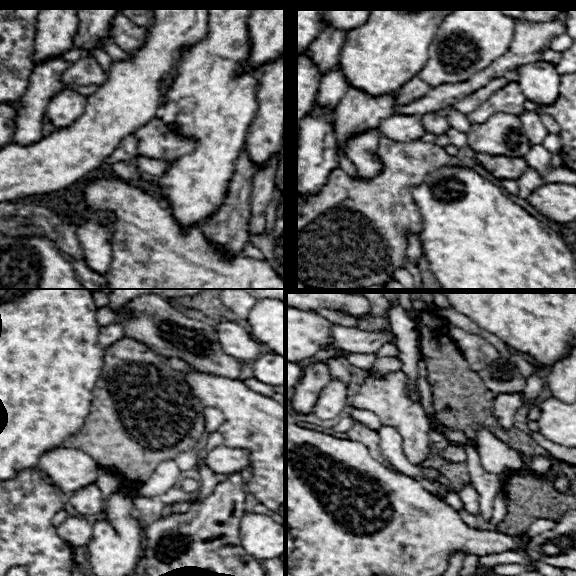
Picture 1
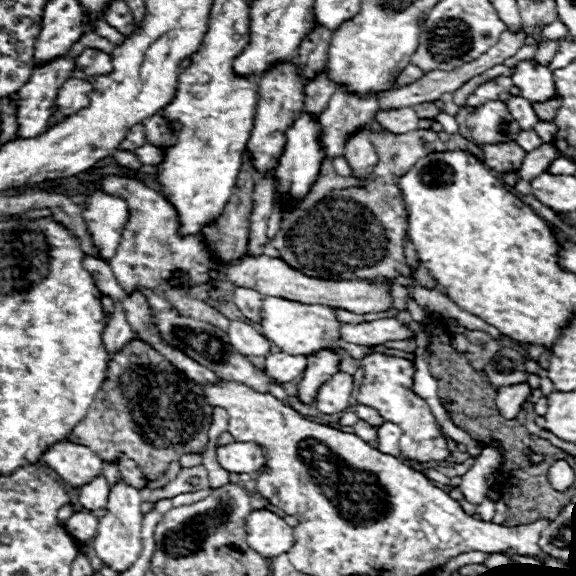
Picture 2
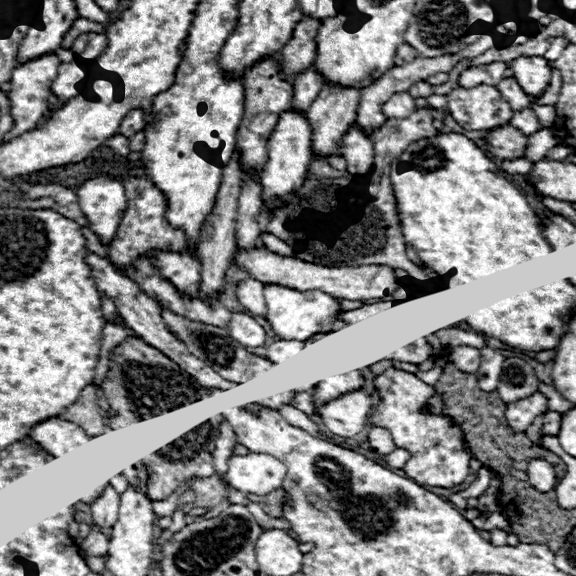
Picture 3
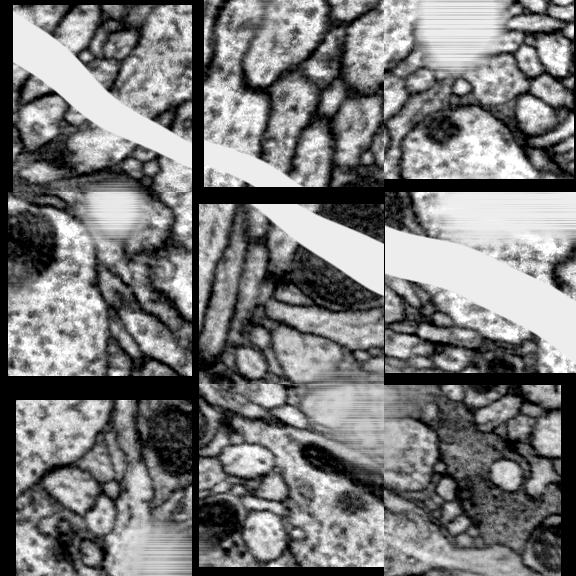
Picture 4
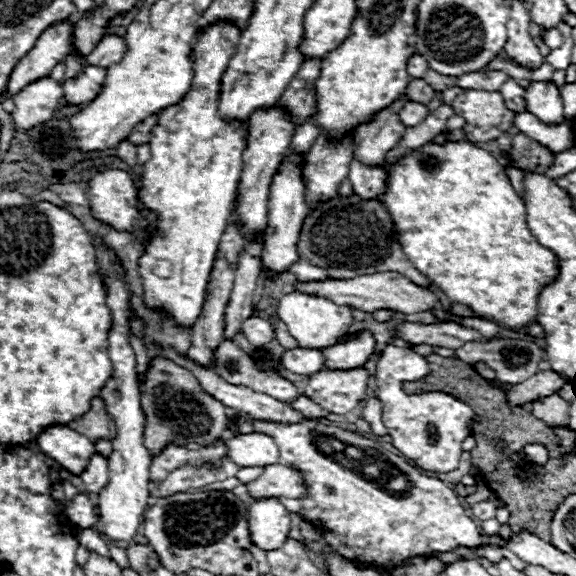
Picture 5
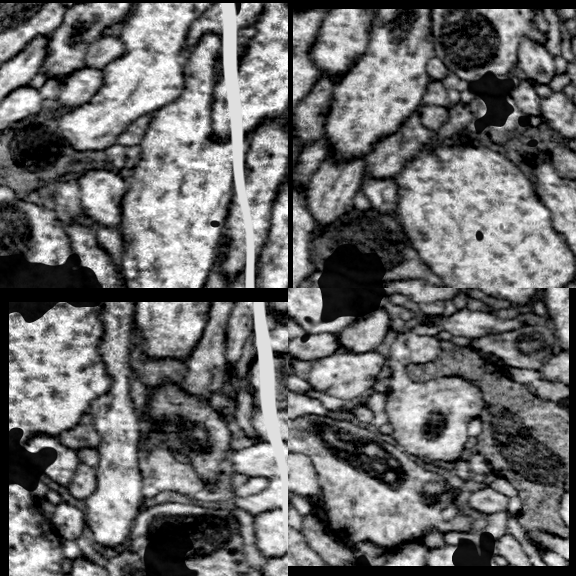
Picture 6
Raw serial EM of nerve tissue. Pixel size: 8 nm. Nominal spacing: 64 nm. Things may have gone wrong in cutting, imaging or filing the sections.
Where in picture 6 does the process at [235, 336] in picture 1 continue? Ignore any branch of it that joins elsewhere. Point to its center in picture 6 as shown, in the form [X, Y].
[283, 340]

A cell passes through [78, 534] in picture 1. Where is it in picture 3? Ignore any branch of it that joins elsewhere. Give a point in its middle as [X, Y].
[95, 545]

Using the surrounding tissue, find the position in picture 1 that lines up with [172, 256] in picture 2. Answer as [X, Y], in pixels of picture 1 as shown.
[167, 265]

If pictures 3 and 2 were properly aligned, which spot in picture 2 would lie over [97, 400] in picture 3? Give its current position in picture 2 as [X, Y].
[104, 414]

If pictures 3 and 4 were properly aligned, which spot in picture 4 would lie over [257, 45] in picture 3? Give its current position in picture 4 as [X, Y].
[287, 42]

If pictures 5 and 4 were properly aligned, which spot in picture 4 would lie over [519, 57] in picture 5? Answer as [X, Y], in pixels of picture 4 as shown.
[532, 15]

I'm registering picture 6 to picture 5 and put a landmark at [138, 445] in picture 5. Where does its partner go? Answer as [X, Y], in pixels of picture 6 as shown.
[128, 461]

